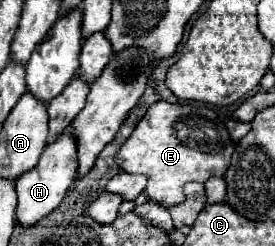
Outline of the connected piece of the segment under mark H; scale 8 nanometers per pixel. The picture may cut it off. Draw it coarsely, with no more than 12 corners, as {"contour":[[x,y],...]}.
{"contour":[[72,128],[18,176],[16,220],[32,226],[58,208],[78,174]]}

